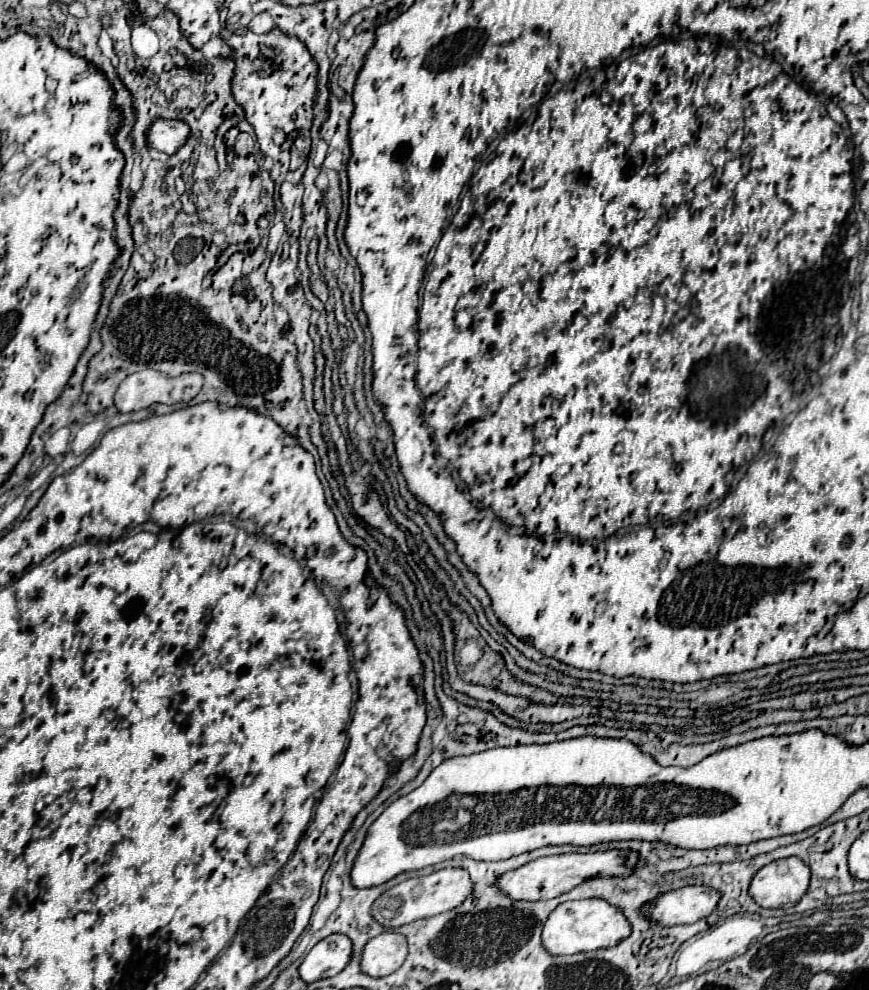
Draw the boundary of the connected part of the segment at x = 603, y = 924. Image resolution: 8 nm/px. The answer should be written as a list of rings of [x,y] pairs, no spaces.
[[[590,898],[590,900],[574,900],[574,902],[564,902],[560,904],[546,920],[544,930],[542,930],[542,942],[544,948],[558,956],[558,954],[578,954],[578,952],[592,952],[600,948],[610,948],[622,942],[624,938],[630,936],[630,922],[618,910],[606,900],[600,898]]]

